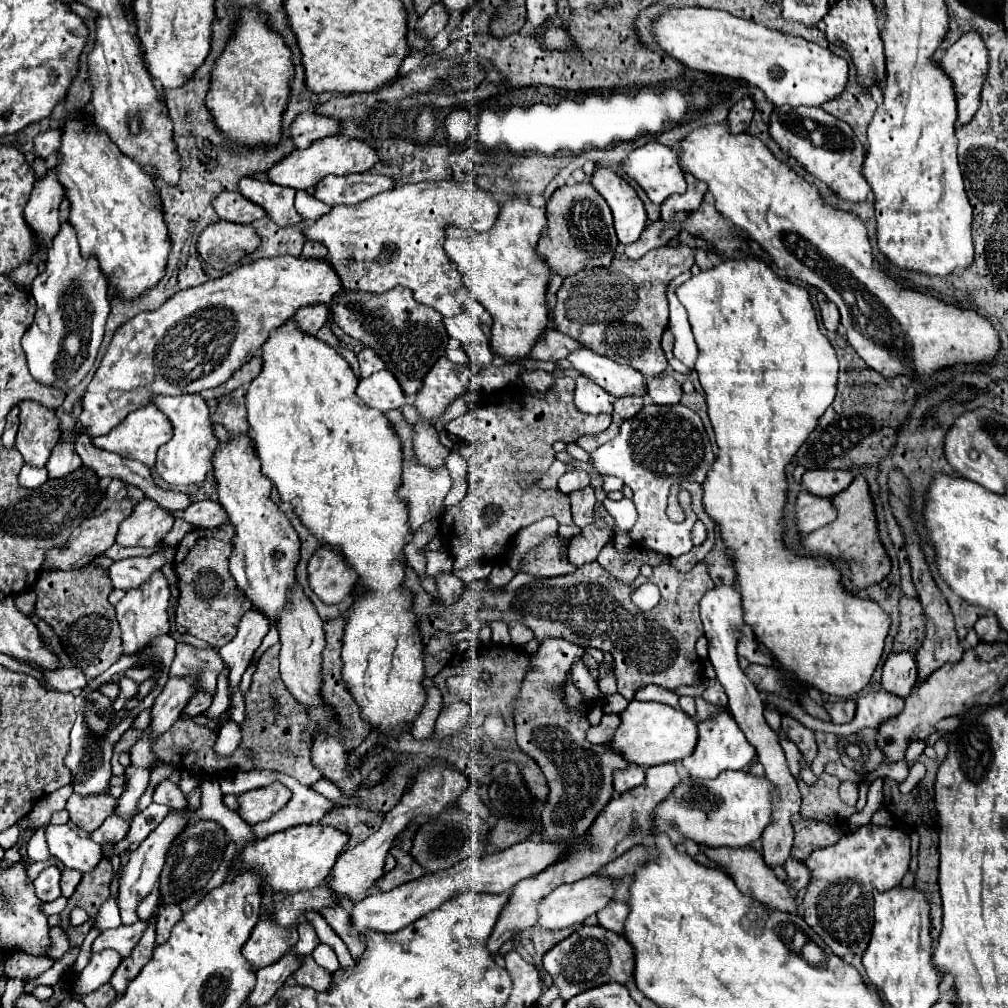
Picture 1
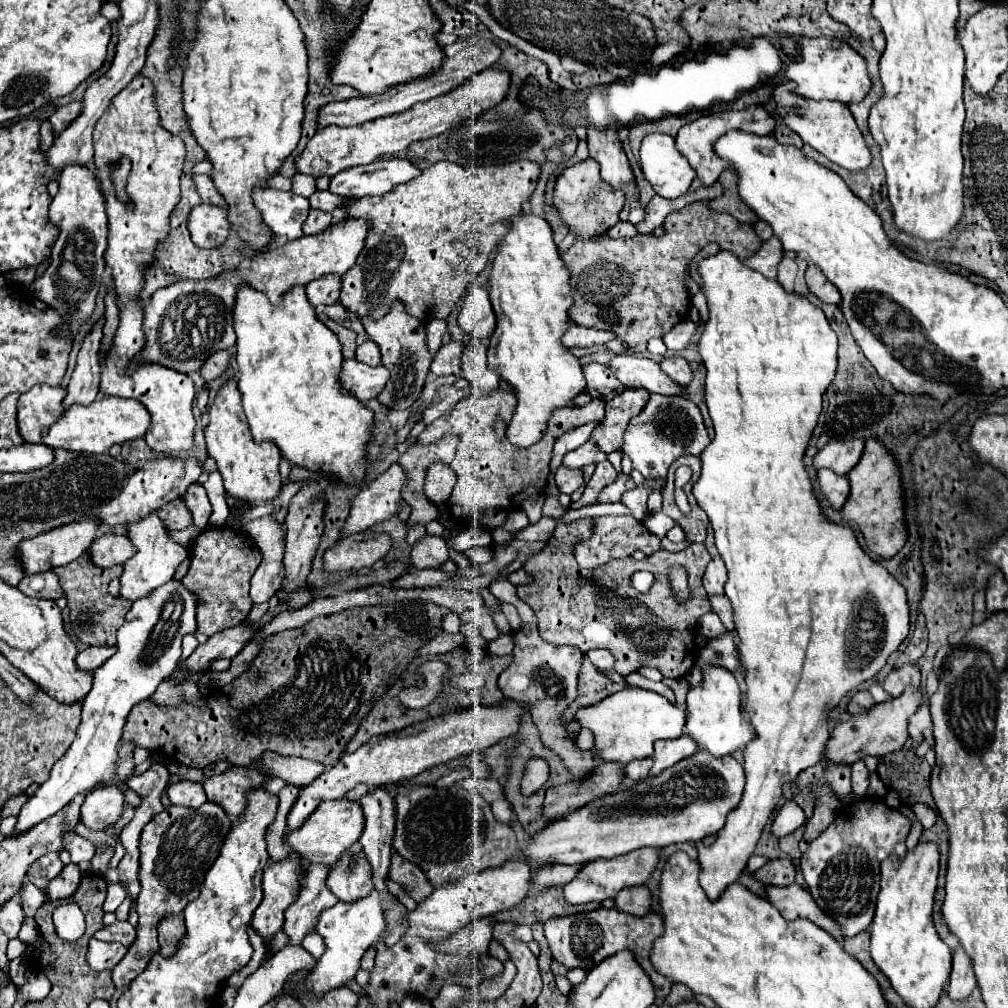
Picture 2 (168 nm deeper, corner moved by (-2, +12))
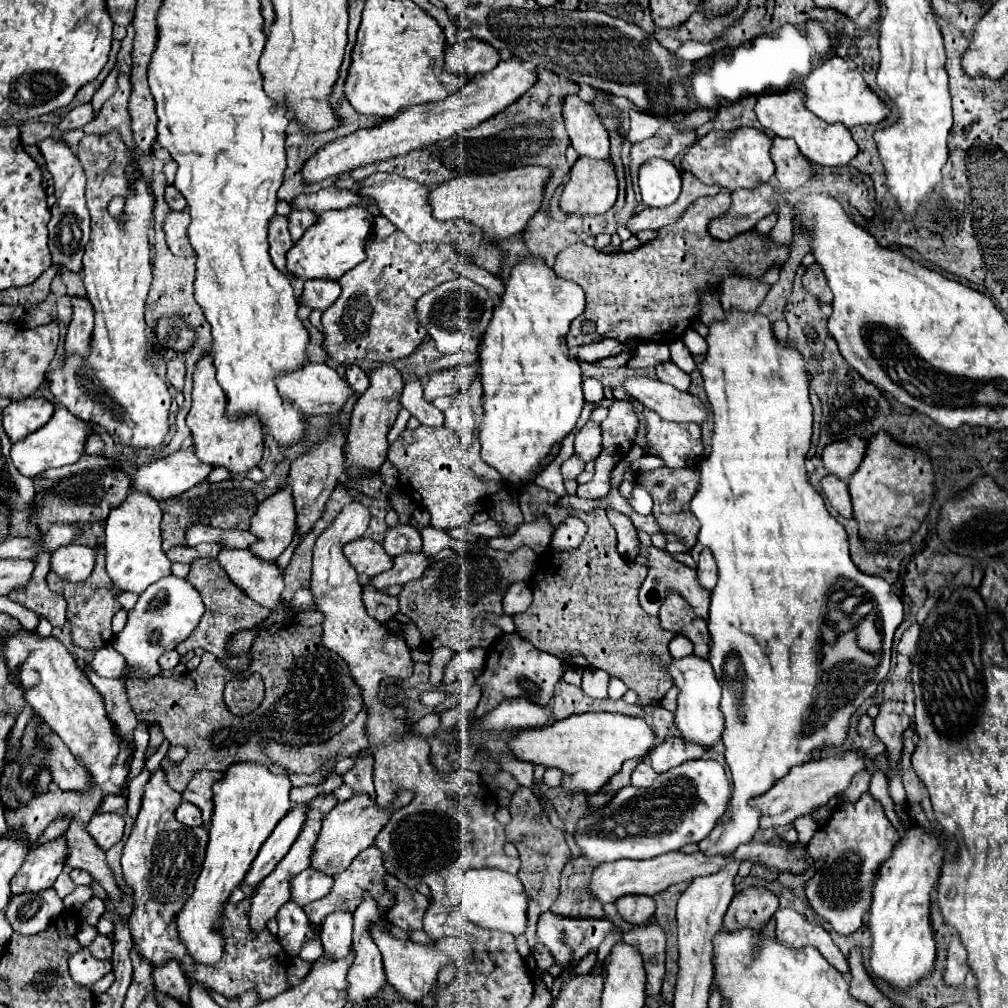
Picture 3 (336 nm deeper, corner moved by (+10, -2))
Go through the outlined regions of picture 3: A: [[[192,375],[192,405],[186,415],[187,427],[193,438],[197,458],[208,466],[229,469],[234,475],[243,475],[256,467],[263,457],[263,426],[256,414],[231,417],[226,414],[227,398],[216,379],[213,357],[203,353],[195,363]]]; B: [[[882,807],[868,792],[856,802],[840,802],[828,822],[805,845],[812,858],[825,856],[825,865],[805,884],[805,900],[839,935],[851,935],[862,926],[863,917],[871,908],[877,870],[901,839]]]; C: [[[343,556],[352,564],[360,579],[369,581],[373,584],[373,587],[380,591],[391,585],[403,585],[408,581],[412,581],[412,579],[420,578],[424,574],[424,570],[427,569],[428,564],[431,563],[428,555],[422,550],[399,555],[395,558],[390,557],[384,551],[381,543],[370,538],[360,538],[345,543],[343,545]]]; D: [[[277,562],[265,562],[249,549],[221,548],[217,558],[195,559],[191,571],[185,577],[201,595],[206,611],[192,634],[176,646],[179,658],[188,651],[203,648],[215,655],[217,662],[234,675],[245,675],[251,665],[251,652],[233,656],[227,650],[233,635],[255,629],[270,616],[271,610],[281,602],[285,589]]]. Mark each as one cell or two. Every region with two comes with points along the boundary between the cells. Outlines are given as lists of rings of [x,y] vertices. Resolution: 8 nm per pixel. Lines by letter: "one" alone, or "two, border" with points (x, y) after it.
A: one
B: one
C: two, border (393, 558), (393, 564), (387, 570), (367, 580)
D: two, border (217, 558), (217, 562), (223, 568), (225, 574), (237, 586), (250, 598), (270, 610)

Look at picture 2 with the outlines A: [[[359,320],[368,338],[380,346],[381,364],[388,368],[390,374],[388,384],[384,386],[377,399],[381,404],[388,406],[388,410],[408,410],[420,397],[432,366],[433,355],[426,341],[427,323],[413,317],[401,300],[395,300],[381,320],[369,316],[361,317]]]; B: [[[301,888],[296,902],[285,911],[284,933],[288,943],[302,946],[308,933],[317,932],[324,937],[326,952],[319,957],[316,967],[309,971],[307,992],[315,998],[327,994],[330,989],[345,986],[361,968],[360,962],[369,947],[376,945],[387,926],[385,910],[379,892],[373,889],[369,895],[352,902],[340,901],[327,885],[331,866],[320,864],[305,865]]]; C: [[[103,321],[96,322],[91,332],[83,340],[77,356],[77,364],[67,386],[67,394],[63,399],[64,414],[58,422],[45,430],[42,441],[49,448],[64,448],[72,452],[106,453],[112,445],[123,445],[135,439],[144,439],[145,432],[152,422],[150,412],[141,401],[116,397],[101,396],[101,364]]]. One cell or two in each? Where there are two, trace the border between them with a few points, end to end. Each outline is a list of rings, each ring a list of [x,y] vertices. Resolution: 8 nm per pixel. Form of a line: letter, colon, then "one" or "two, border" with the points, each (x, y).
A: one
B: two, border (338, 899), (316, 919), (315, 931)
C: two, border (100, 397), (86, 405), (79, 403), (71, 404), (65, 410)

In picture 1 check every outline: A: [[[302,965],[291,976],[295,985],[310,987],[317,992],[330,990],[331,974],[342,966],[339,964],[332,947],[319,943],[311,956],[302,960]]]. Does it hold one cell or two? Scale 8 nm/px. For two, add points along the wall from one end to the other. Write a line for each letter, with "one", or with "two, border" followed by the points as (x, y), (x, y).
A: two, border (311, 955), (318, 964), (331, 973)

